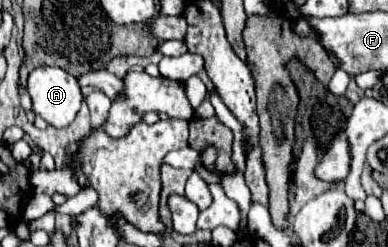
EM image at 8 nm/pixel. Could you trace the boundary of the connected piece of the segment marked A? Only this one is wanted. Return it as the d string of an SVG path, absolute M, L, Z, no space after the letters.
M36 67L34 71L30 71L28 75L28 93L32 97L32 109L36 115L40 115L46 123L50 123L52 127L68 127L82 103L82 93L80 93L80 85L76 81L76 77L72 77L70 73L62 71L60 67Z

